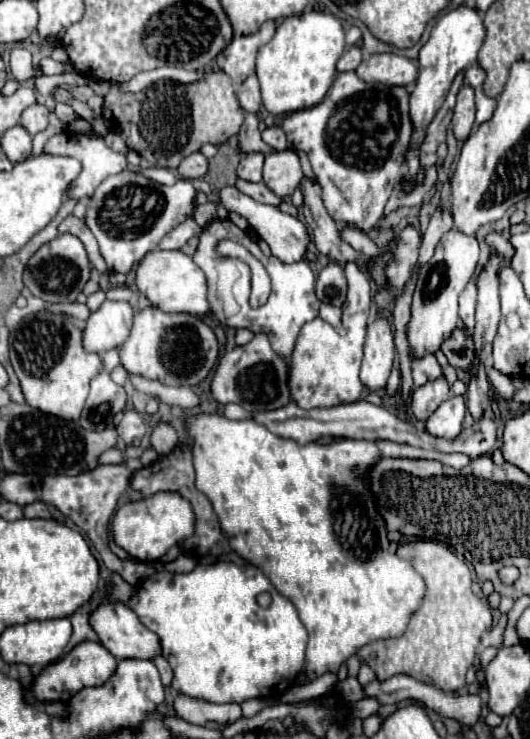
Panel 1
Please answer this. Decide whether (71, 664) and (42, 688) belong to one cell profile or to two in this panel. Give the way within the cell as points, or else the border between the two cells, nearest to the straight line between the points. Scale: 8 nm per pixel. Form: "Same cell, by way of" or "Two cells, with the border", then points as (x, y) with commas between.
Same cell, by way of (54, 673)

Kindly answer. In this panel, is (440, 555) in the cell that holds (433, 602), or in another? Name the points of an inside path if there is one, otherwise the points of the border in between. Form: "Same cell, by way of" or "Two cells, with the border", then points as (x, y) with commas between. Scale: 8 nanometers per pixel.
Same cell, by way of (438, 579)

